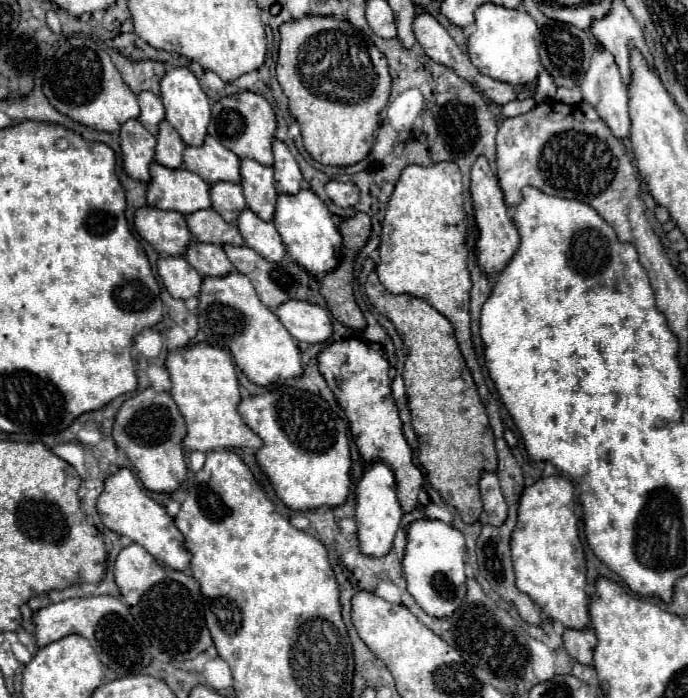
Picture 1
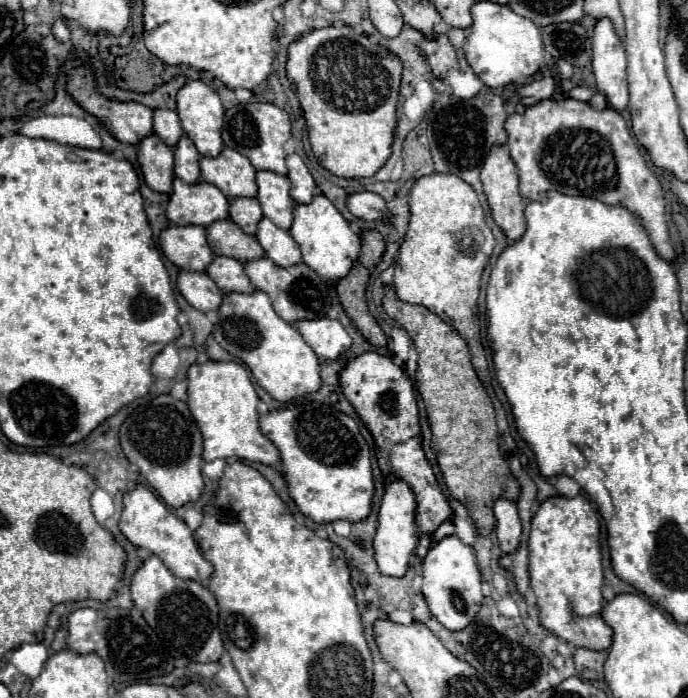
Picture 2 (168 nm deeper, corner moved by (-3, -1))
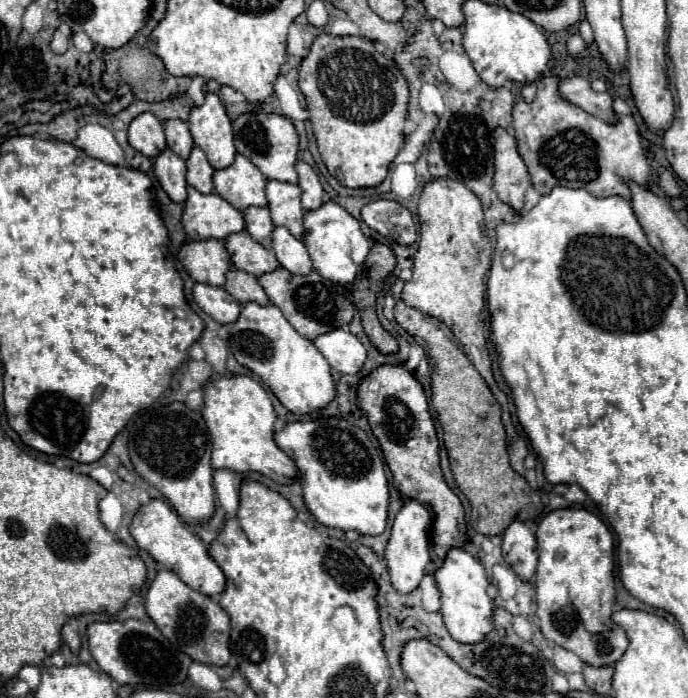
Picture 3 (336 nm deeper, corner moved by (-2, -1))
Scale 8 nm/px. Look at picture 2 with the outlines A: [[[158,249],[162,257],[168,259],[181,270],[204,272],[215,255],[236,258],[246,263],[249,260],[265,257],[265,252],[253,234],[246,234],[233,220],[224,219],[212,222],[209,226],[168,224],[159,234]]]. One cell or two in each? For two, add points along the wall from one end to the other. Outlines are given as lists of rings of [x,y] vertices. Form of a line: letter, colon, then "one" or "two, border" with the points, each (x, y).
A: two, border (206, 227), (205, 237), (207, 245), (214, 255)

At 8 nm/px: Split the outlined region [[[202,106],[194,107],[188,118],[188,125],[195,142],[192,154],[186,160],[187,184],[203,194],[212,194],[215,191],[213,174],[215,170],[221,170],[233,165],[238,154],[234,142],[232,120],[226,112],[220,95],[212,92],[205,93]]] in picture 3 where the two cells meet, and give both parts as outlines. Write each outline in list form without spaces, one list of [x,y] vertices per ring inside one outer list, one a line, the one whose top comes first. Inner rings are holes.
[[[208,92],[205,93],[204,100],[202,106],[196,106],[191,110],[188,125],[195,147],[199,147],[205,152],[205,157],[208,158],[209,164],[215,170],[221,170],[233,165],[238,154],[234,142],[232,120],[230,120],[230,116],[226,112],[220,95]]]
[[[193,148],[192,154],[186,160],[187,184],[203,194],[212,194],[215,191],[213,184],[213,174],[215,169],[205,157],[205,152],[201,148]]]

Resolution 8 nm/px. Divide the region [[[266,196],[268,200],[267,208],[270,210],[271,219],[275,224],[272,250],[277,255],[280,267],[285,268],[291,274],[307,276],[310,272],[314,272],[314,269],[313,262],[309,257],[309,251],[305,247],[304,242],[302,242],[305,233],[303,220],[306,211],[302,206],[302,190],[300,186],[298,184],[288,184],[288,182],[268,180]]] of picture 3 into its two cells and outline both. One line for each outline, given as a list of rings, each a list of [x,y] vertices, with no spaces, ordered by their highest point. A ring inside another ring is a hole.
[[[268,180],[266,184],[267,208],[271,219],[277,226],[289,230],[295,238],[302,240],[304,228],[305,209],[302,206],[302,190],[298,184]]]
[[[277,226],[273,229],[272,250],[277,255],[280,267],[298,276],[307,276],[314,272],[309,251],[302,240],[289,233],[287,228]]]

